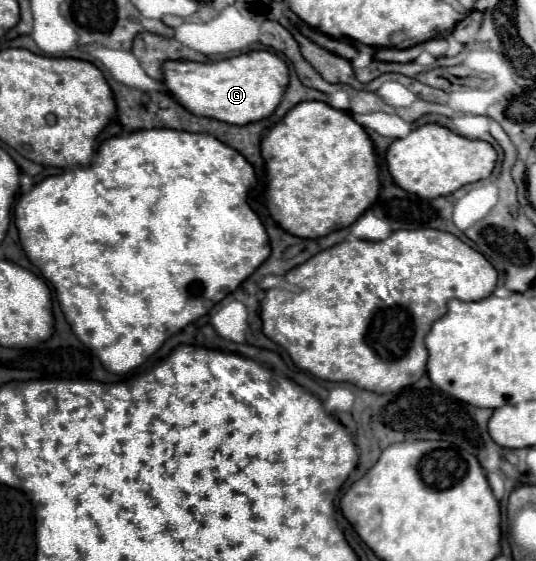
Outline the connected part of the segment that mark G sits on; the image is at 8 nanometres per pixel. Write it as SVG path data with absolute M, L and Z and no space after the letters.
M267 50L247 52L205 64L167 62L167 66L163 66L163 74L165 86L173 92L181 106L187 106L187 110L191 110L191 114L215 118L235 126L245 126L269 118L279 106L289 84L287 64Z

